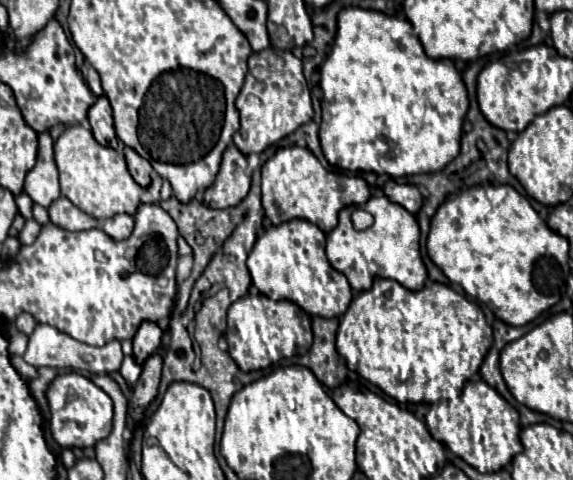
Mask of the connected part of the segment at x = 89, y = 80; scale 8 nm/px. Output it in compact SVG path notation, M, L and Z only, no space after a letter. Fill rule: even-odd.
M86 68L84 72L84 78L86 78L86 84L90 86L90 90L94 92L94 96L102 96L104 90L100 86L100 78L98 78L98 72L94 68Z

